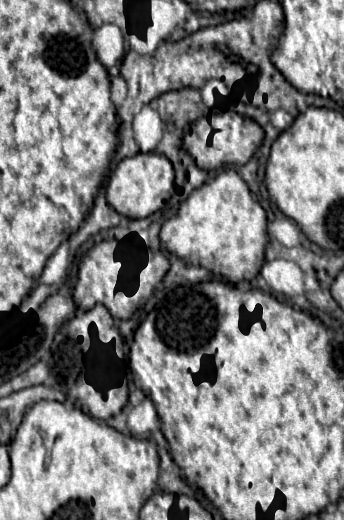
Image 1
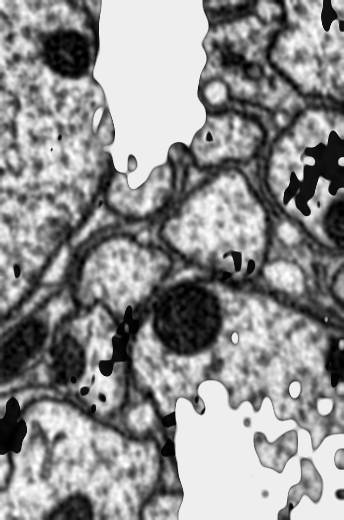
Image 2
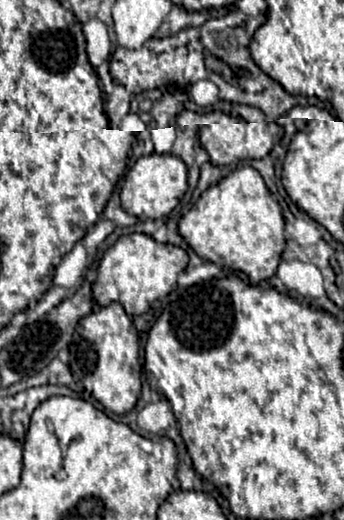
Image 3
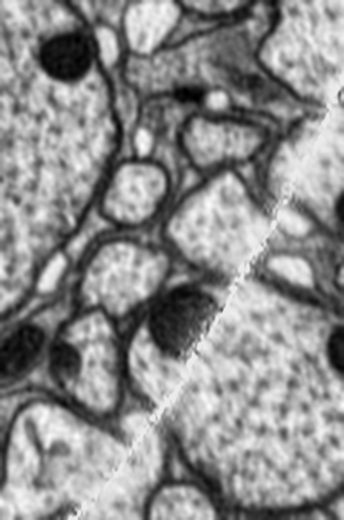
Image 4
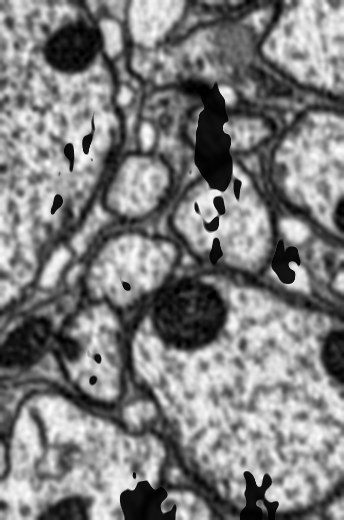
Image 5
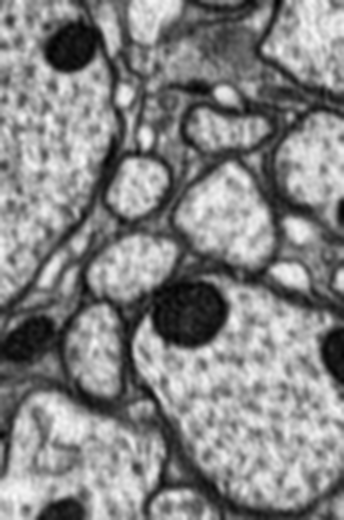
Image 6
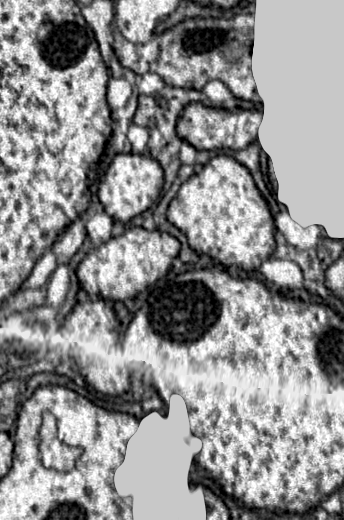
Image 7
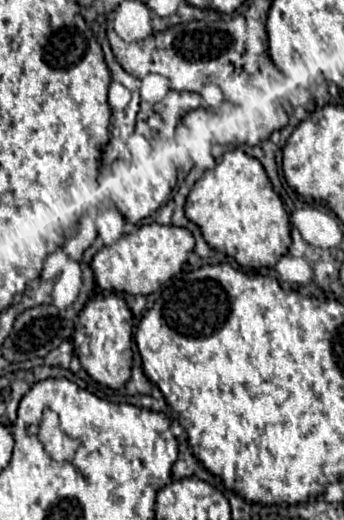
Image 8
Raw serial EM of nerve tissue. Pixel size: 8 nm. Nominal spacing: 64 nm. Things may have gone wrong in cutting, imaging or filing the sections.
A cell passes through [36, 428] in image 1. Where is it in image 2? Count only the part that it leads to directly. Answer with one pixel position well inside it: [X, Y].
[76, 484]

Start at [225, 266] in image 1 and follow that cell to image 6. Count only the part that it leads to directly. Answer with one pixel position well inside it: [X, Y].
[224, 214]

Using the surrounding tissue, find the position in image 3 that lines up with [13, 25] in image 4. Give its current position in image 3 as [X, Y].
[2, 18]

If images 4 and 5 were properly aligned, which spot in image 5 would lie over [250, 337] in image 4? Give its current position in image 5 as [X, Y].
[246, 344]

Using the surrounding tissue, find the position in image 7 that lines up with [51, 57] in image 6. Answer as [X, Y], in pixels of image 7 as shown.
[45, 56]

